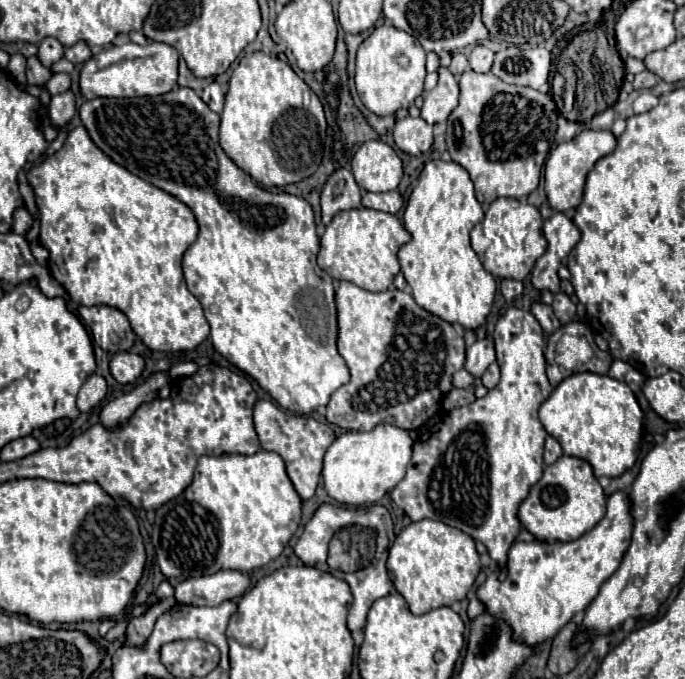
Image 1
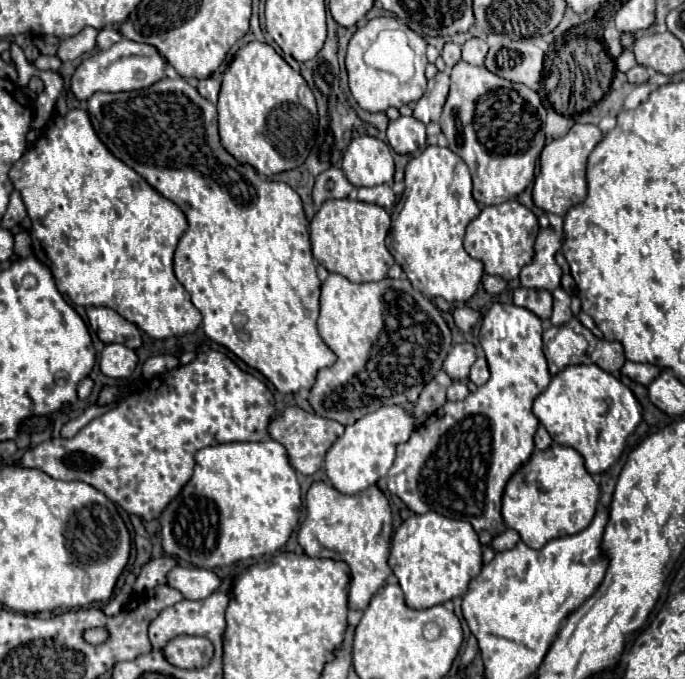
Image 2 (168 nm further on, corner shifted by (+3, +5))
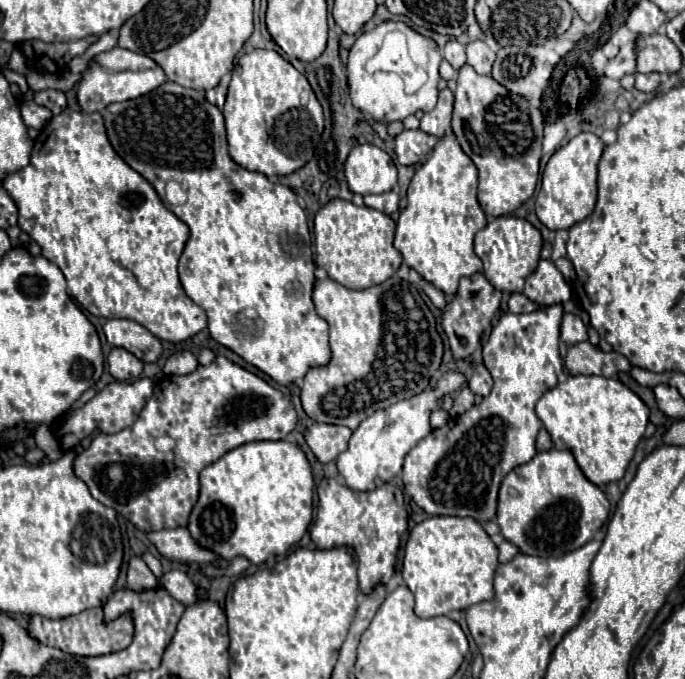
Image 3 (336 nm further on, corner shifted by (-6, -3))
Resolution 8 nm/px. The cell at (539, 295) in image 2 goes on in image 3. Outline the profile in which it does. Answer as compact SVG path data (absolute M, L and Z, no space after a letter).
M512 294L512 296L510 296L510 300L508 300L508 310L510 310L512 314L534 312L534 310L538 310L538 308L542 308L542 306L534 304L534 302L532 302L532 300L528 300L524 294Z

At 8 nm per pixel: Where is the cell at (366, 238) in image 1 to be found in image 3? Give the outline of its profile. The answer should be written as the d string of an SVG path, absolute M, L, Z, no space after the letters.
M334 198L314 216L316 266L322 266L334 282L346 288L364 290L372 284L382 284L402 264L402 254L392 244L394 228L396 224L388 214Z

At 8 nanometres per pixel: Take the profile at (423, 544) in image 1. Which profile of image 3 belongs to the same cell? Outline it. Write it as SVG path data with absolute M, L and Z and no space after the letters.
M430 516L410 532L402 576L416 598L414 612L420 618L432 618L492 600L492 578L496 568L498 548L480 522L458 516Z

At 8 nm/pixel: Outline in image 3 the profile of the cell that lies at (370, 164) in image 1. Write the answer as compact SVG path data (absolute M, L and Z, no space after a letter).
M374 144L354 146L344 164L346 184L356 194L382 194L396 184L396 166L392 158Z

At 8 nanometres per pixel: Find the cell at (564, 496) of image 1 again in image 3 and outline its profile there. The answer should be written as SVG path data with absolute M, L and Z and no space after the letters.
M568 450L538 452L530 462L514 468L502 480L498 492L496 518L500 534L528 556L556 558L582 548L604 526L608 514L610 504L604 492L582 474Z

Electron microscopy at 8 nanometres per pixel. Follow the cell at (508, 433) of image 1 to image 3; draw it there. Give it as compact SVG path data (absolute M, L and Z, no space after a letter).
M552 304L538 308L530 314L504 314L494 330L490 332L488 342L484 344L482 358L488 368L494 386L492 392L480 402L474 404L462 416L450 418L446 426L432 430L412 452L408 452L404 460L402 480L406 492L412 500L428 514L438 516L470 516L480 524L496 518L496 496L498 482L516 466L526 464L536 454L536 434L542 428L540 418L534 412L534 404L538 398L556 386L558 374L562 372L562 356L560 356L560 325L562 320L562 304Z

